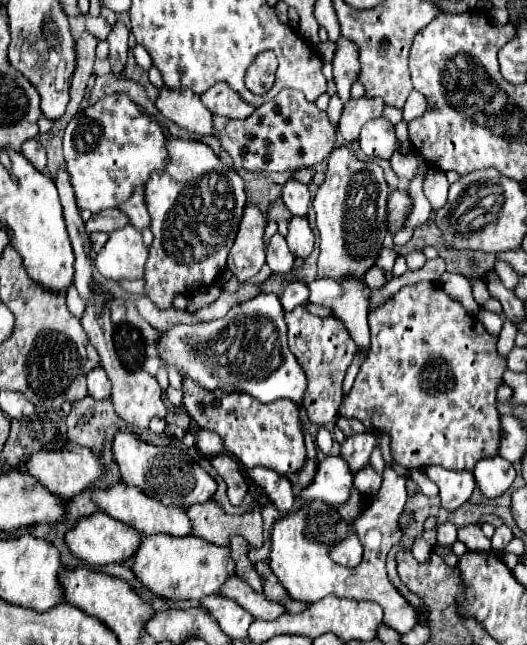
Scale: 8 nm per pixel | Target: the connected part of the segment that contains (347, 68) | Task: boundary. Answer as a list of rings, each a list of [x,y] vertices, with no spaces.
[[[341,37],[337,41],[337,53],[333,57],[333,81],[337,83],[337,95],[343,99],[343,103],[347,103],[347,99],[351,97],[351,85],[357,81],[359,71],[361,65],[357,45],[351,39]]]

